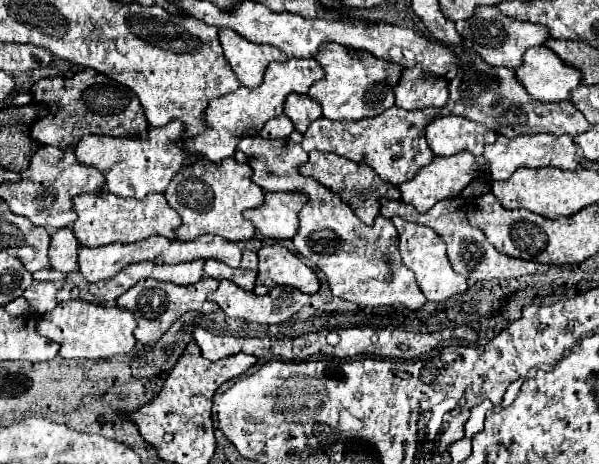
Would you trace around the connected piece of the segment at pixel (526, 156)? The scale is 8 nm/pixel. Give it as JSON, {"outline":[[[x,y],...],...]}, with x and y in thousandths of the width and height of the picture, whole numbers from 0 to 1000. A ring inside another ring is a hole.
{"outline":[[[895,289],[895,293],[865,293],[865,297],[841,297],[831,293],[821,315],[808,323],[808,341],[818,358],[821,388],[848,388],[855,371],[868,358],[878,362],[905,362],[905,358],[925,358],[935,366],[962,366],[958,353],[962,310],[955,306],[955,293],[925,297],[918,289]]]}

